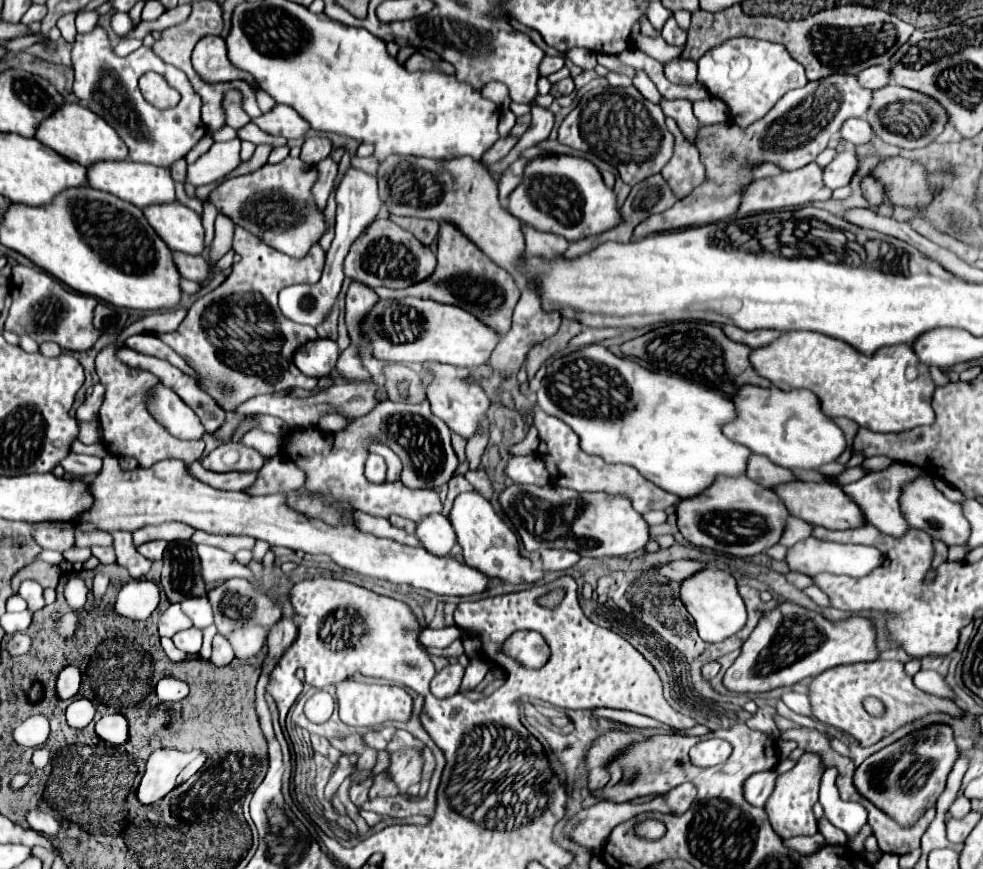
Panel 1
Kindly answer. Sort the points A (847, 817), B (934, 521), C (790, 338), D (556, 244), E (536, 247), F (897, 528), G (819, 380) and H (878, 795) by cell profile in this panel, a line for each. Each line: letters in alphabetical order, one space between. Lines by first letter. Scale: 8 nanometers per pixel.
A
B
C G
D E
F
H

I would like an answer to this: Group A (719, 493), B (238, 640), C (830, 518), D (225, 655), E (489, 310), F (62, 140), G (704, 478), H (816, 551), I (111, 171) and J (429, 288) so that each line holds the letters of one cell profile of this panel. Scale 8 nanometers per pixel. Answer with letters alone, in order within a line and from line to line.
A
B
C
D
E J
F
G
H
I

